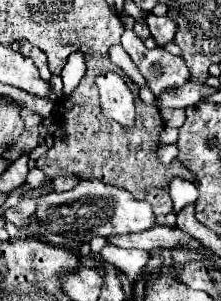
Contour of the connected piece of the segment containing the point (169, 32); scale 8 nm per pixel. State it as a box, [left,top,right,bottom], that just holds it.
[147,16,175,46]

